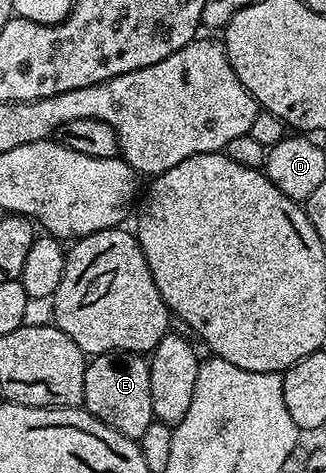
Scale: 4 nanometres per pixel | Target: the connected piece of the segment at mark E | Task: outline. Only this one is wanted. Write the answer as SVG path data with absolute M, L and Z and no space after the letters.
M129 352L93 355L84 372L82 406L104 424L116 428L116 432L140 440L156 420L152 408L149 361L141 354Z

